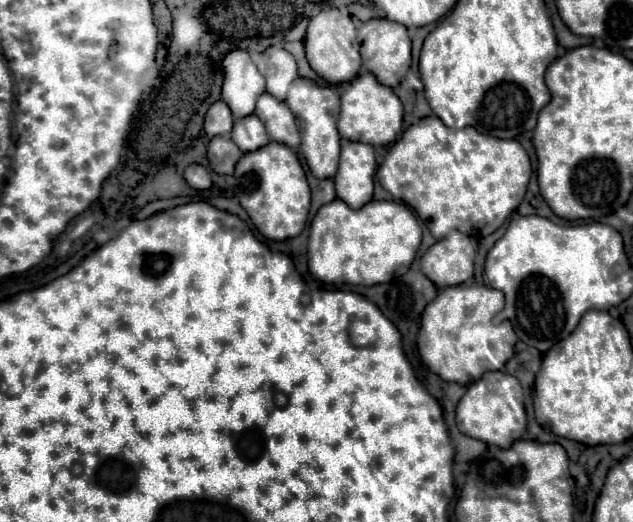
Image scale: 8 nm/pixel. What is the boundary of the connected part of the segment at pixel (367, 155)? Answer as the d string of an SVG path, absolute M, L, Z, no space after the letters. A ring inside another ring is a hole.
M344 140L340 168L334 176L338 198L346 200L350 208L362 208L362 204L368 204L374 190L374 172L374 148L370 144Z

